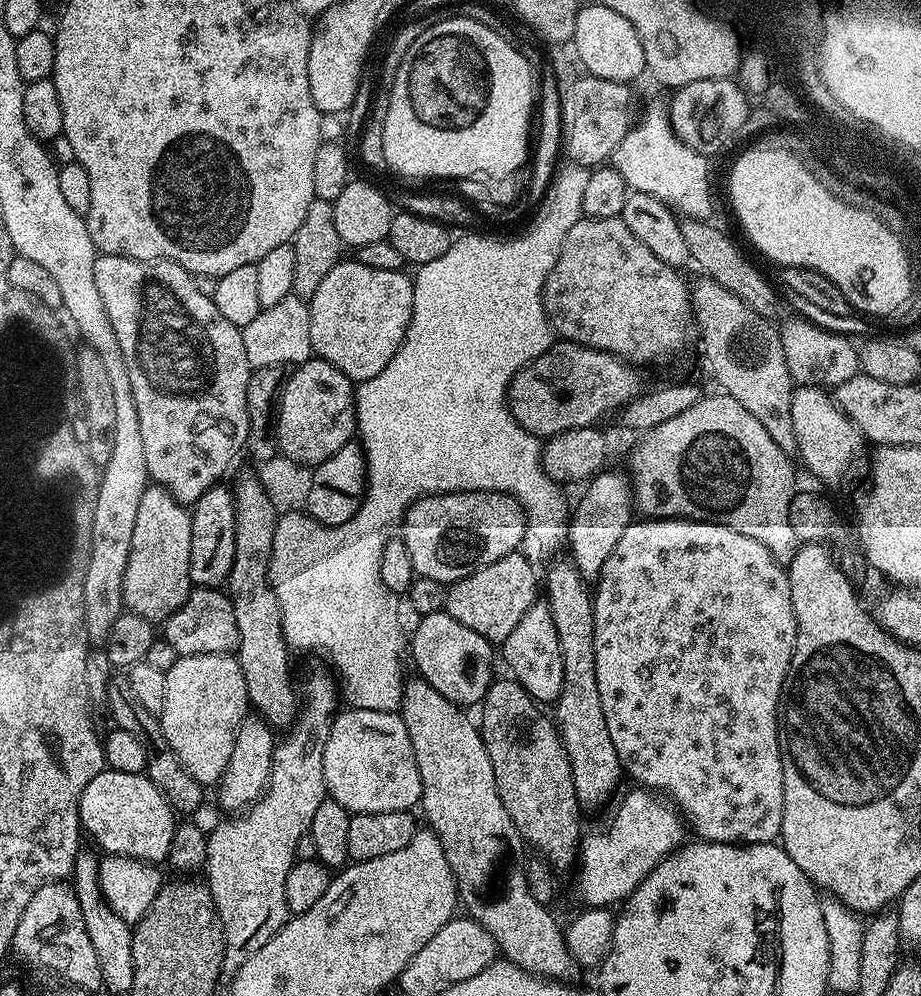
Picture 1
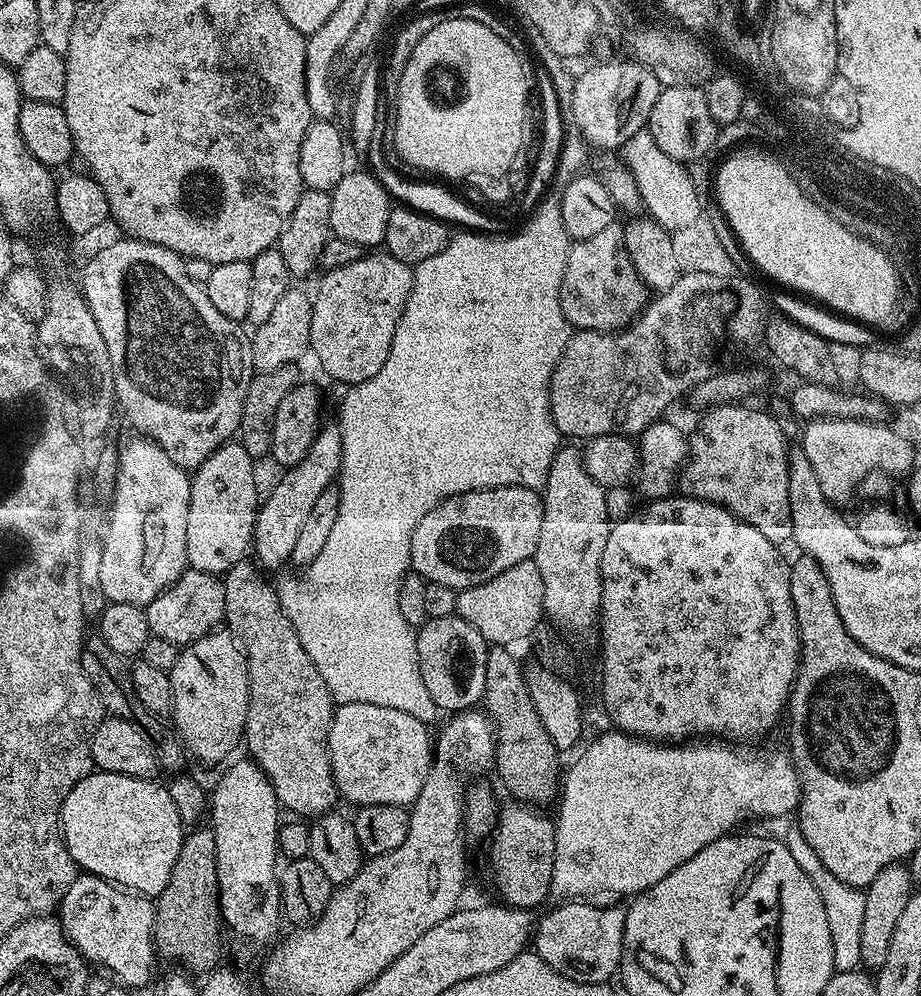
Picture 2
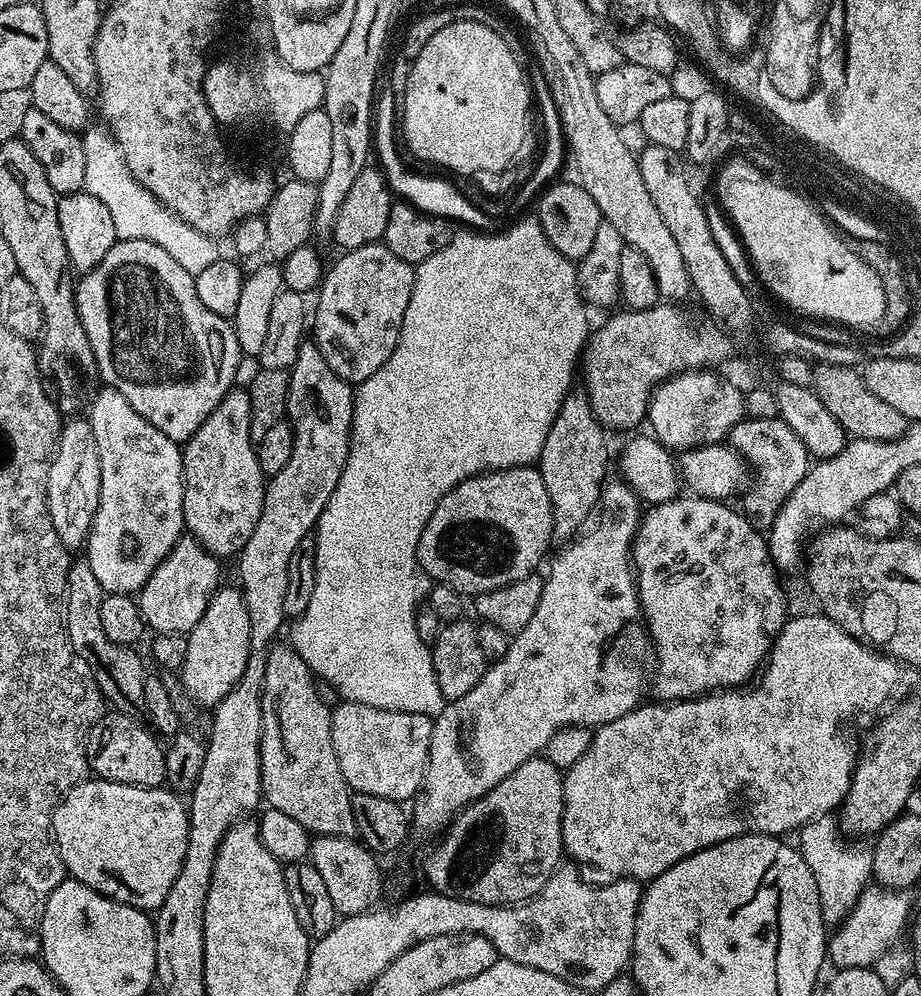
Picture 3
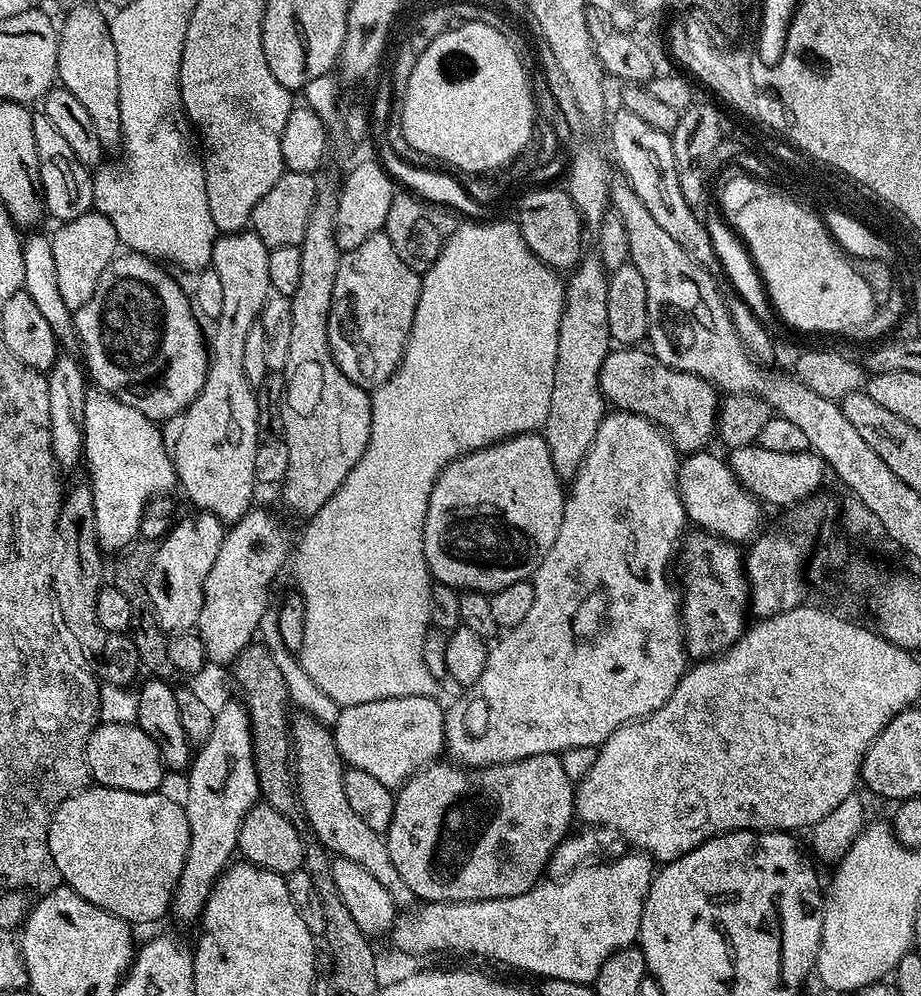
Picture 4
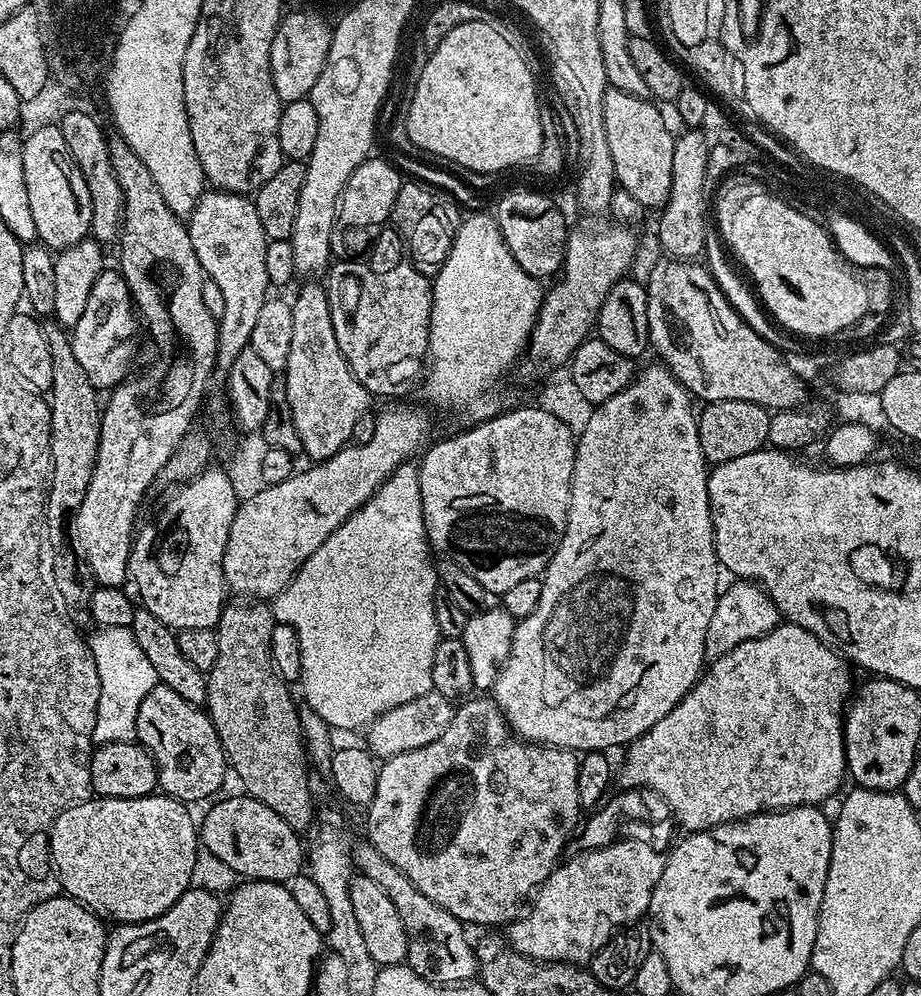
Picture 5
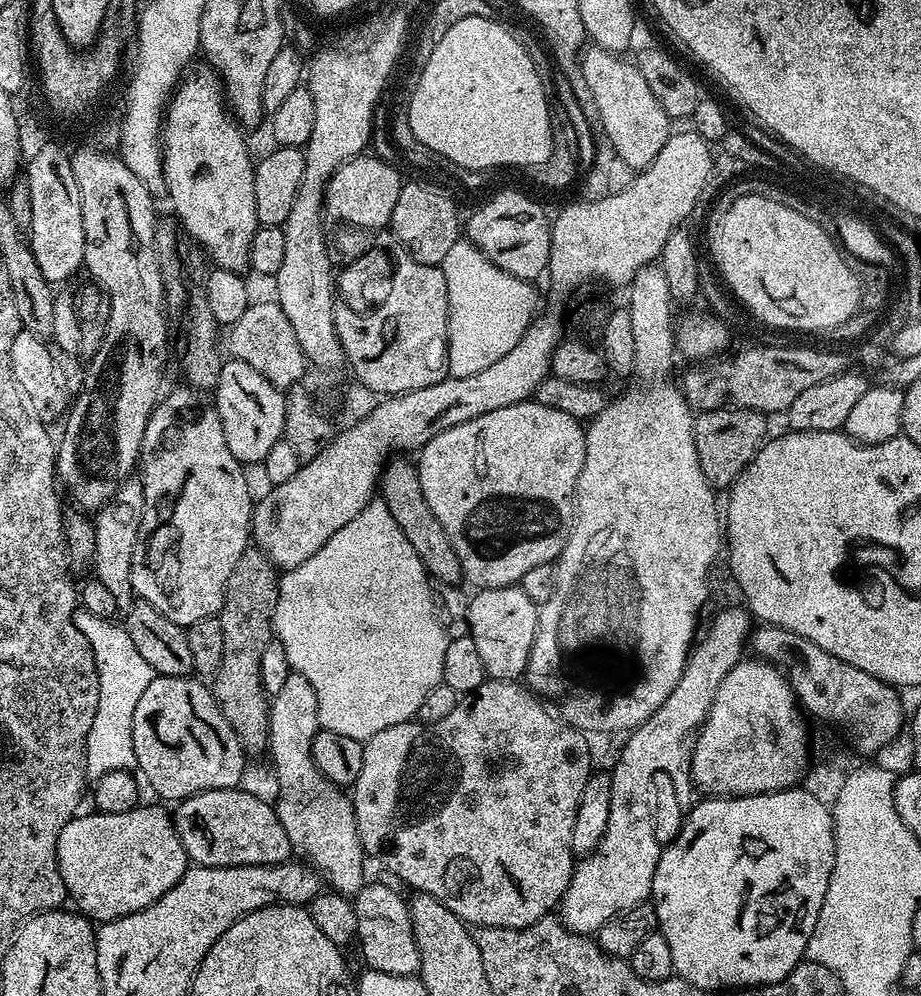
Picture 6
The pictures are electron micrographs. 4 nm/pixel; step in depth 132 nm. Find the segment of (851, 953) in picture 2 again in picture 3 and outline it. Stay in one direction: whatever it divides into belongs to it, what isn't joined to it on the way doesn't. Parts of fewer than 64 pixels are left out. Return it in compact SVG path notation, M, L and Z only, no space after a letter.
M832 814L816 816L806 822L798 829L799 836L798 851L806 866L810 866L810 874L814 874L814 886L818 886L818 902L825 925L839 926L873 879L871 847L845 838L837 817Z

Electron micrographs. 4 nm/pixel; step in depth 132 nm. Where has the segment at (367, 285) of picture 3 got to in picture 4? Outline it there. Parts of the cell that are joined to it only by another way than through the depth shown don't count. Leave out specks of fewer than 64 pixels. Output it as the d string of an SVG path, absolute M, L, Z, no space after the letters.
M384 231L341 255L330 302L328 337L336 365L350 382L375 390L396 373L414 326L421 279L417 269L398 258L398 250Z

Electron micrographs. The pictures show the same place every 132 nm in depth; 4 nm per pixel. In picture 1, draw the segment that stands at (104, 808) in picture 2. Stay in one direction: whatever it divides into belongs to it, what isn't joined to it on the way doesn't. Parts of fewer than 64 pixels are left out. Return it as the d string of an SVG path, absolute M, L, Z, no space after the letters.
M105 770L90 778L86 790L82 790L80 827L101 853L164 862L178 827L178 816L166 802L162 790L158 790L147 775Z

